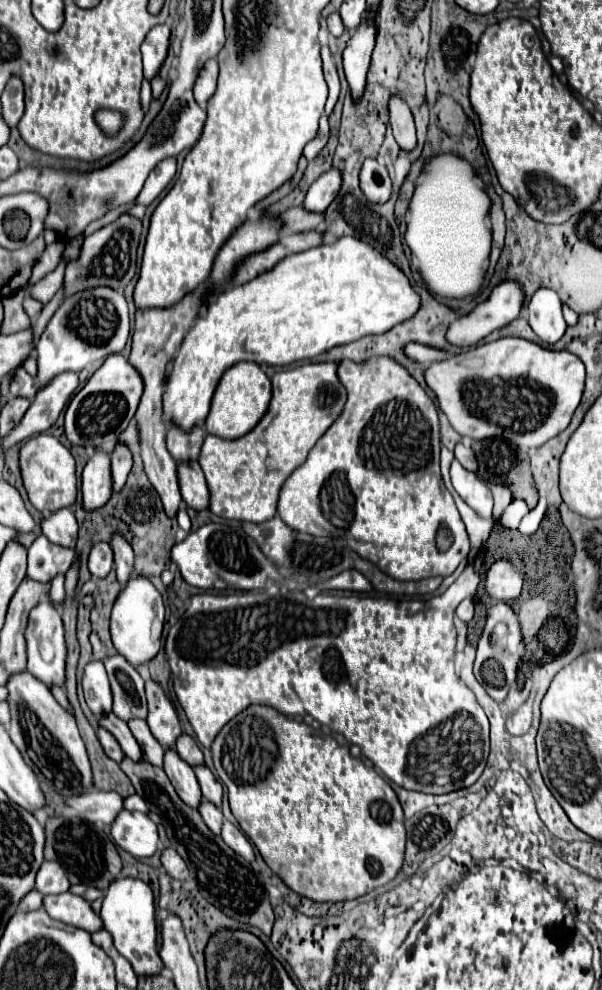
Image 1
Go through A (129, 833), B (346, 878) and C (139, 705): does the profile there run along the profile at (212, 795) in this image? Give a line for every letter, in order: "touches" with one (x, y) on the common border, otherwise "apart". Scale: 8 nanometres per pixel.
A: apart
B: touches (217, 778)
C: apart

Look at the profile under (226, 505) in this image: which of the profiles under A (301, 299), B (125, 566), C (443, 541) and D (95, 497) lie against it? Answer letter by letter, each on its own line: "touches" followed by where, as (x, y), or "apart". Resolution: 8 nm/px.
A: touches (303, 362)
B: apart
C: touches (318, 439)
D: apart

